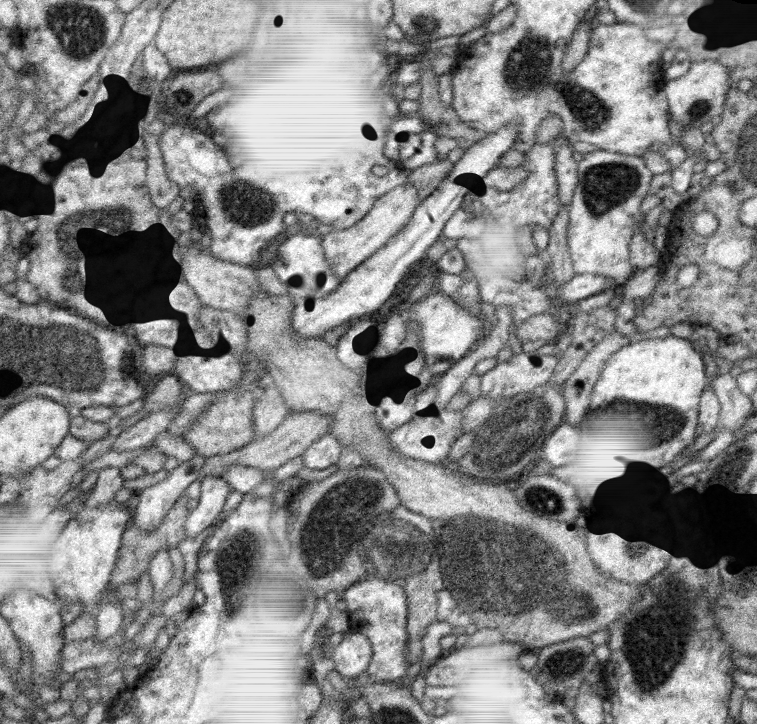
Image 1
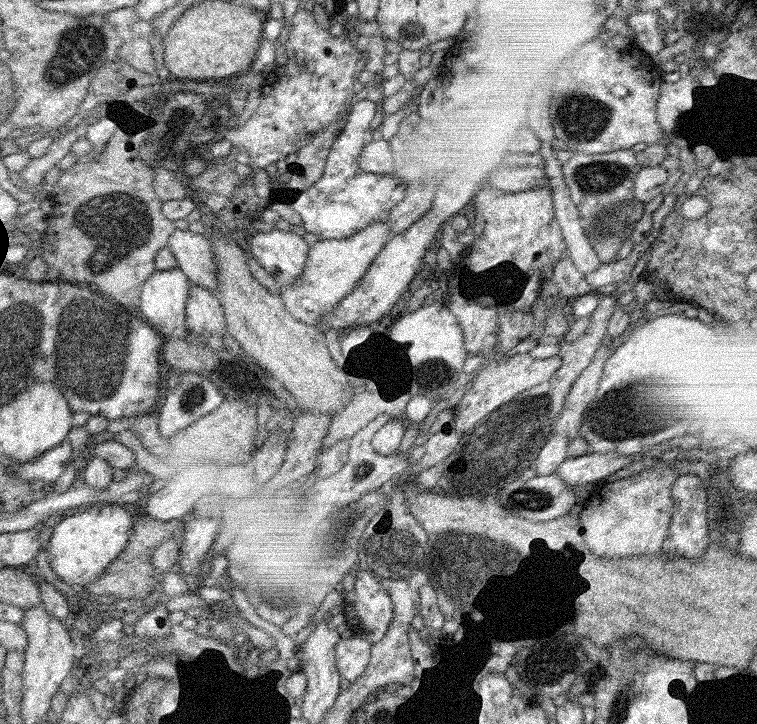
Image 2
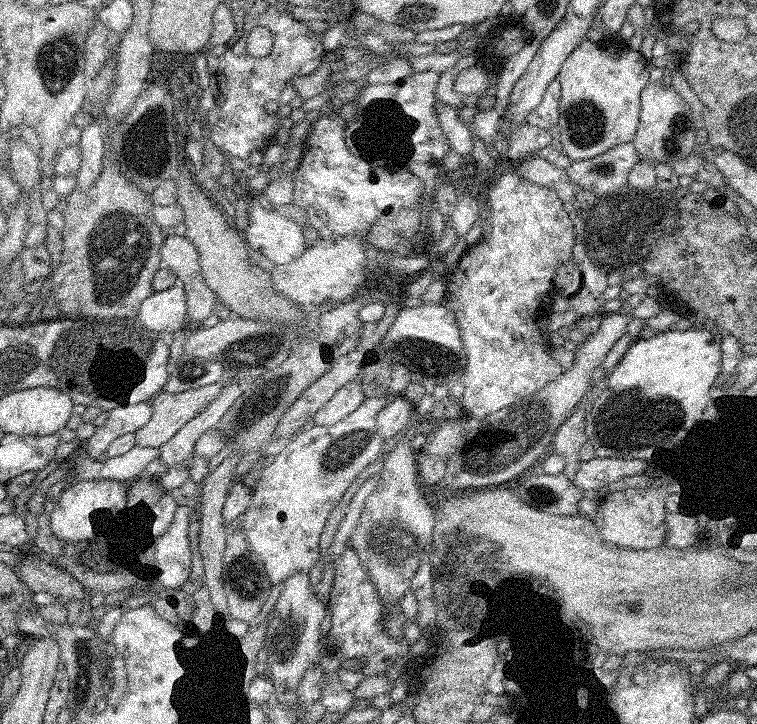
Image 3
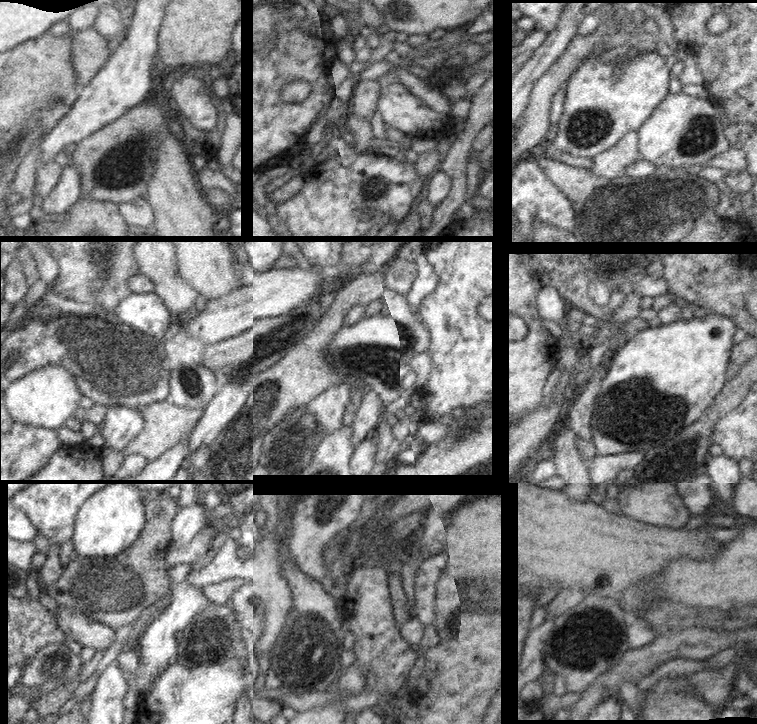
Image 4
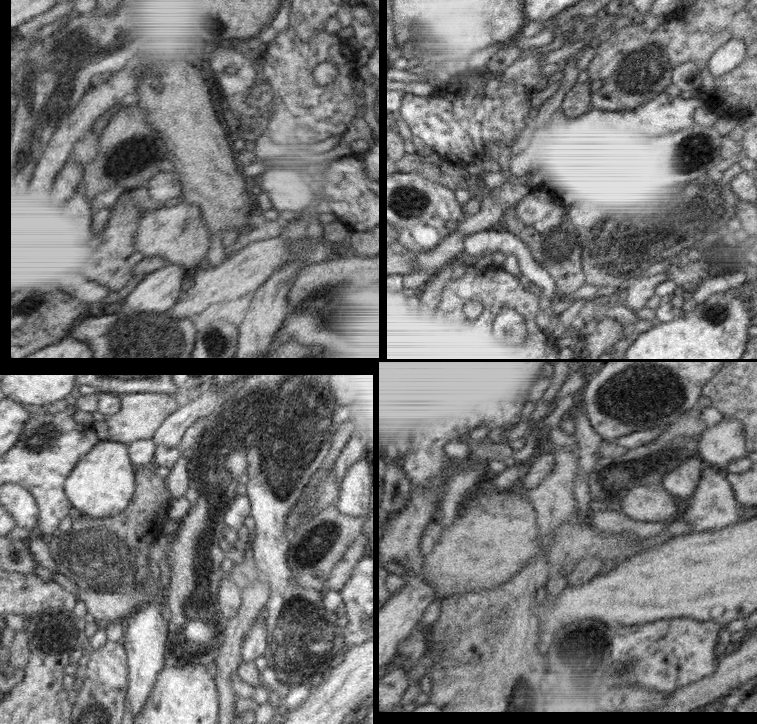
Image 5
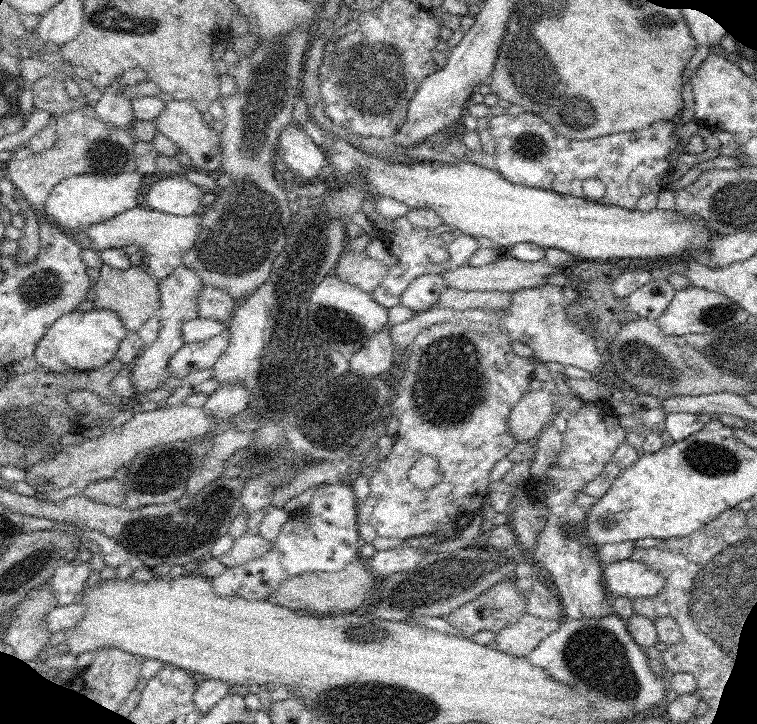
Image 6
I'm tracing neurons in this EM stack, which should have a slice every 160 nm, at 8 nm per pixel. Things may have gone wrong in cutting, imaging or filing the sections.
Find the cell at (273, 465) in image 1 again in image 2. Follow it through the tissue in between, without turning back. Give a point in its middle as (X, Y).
(364, 407)

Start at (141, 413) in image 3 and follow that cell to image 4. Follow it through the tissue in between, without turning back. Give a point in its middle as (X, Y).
(121, 425)

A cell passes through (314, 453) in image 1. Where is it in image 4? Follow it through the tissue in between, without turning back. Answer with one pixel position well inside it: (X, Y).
(328, 407)

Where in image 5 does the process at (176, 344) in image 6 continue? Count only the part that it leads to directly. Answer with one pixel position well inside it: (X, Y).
(137, 348)

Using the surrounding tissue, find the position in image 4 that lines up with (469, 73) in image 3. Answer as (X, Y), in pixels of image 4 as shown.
(447, 71)

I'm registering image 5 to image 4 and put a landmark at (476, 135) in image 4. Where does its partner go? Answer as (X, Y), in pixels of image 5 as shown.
(497, 164)

